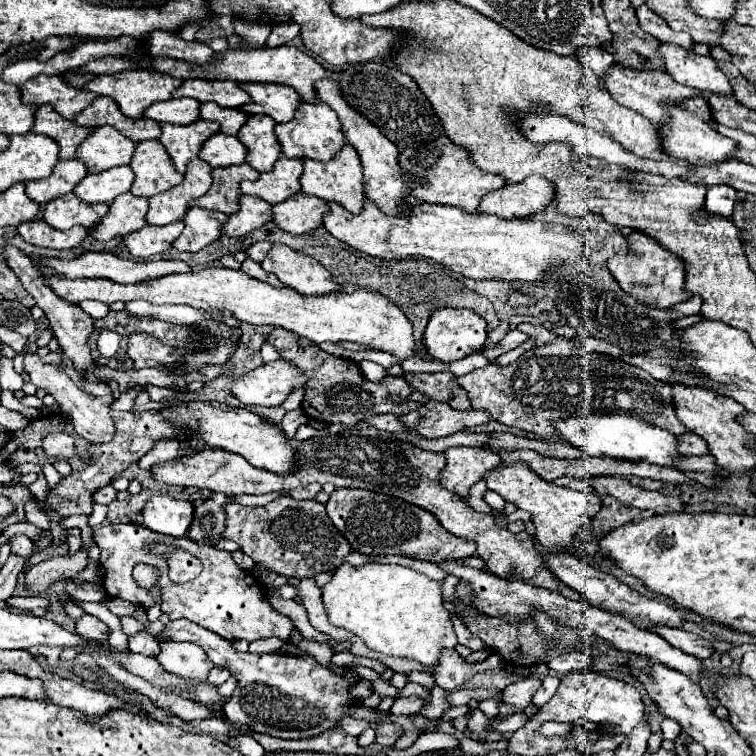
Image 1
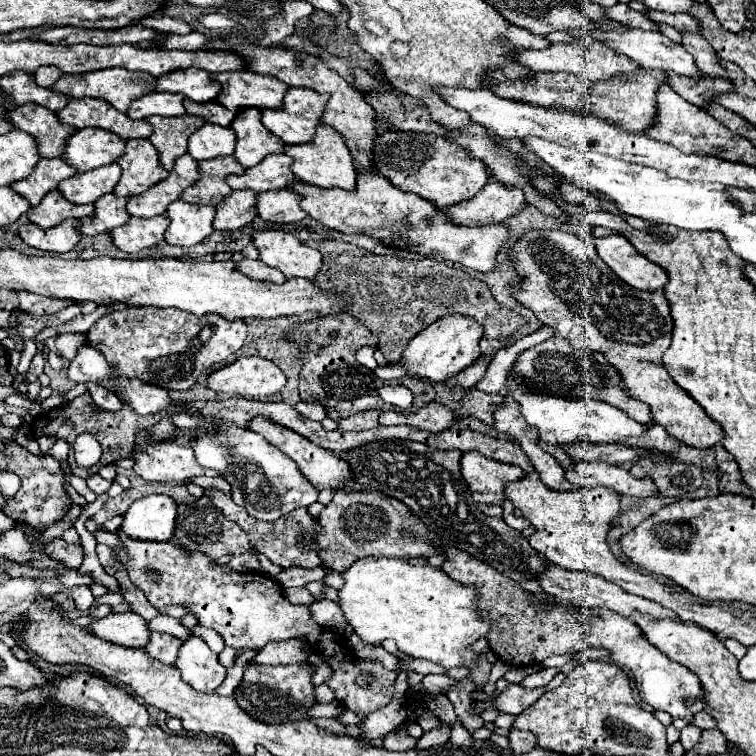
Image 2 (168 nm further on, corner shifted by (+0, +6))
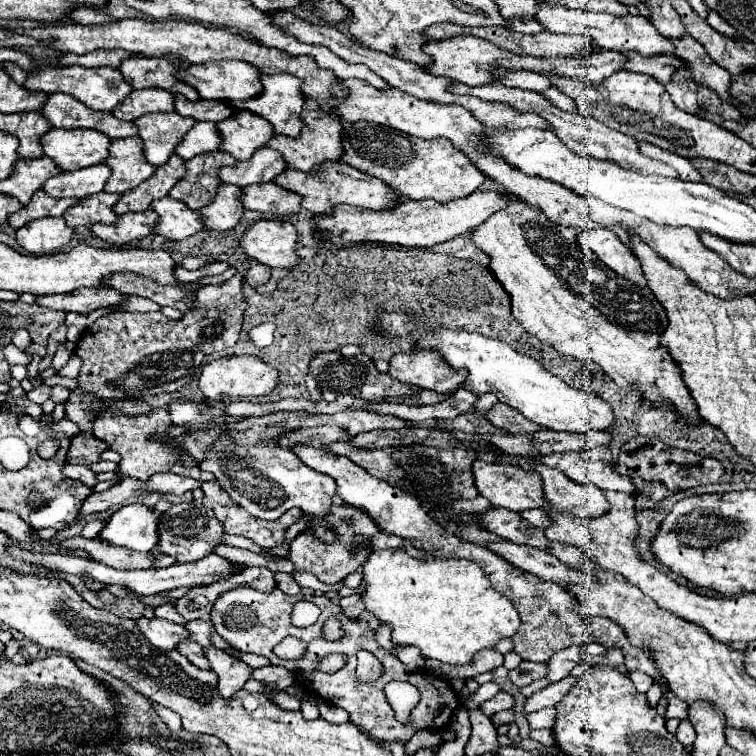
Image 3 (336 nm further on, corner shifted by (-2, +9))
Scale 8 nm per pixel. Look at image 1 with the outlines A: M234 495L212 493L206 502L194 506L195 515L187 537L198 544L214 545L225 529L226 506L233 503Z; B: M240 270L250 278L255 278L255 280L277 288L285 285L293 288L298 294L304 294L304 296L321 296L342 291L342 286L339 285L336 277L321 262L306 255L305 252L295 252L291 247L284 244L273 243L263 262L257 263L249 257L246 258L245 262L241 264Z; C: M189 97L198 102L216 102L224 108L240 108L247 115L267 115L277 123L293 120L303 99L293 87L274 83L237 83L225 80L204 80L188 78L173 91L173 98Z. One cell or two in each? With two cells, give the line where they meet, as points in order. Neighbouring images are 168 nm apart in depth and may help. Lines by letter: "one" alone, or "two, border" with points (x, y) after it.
A: one
B: two, border (260, 263), (262, 267), (271, 272), (283, 285)
C: two, border (240, 83), (239, 85), (251, 100), (239, 107)

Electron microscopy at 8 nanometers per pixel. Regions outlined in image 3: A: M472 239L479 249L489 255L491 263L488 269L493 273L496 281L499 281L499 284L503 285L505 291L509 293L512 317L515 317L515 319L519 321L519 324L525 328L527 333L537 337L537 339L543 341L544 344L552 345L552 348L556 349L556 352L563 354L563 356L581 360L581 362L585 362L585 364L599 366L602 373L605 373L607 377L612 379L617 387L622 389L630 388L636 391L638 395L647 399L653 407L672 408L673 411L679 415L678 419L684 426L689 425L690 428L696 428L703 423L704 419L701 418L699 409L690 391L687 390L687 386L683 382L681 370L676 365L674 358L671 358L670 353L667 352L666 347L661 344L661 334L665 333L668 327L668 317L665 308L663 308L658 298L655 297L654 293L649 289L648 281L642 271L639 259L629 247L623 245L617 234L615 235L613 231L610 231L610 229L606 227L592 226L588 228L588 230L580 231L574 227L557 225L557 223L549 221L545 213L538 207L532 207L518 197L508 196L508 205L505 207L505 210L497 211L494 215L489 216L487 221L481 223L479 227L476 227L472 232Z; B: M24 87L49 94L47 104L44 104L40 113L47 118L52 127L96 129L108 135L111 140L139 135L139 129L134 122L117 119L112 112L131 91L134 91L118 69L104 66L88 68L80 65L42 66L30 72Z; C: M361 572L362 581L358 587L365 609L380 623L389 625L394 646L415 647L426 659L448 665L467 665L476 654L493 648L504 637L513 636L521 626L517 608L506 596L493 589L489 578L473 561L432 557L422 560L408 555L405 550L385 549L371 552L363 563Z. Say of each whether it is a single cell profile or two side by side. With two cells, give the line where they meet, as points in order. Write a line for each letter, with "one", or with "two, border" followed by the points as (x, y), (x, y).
A: two, border (581, 231), (577, 237), (581, 247), (595, 254), (609, 268), (632, 283), (647, 286)
B: two, border (49, 94), (58, 91), (65, 92), (81, 100), (90, 108), (111, 112)
C: one

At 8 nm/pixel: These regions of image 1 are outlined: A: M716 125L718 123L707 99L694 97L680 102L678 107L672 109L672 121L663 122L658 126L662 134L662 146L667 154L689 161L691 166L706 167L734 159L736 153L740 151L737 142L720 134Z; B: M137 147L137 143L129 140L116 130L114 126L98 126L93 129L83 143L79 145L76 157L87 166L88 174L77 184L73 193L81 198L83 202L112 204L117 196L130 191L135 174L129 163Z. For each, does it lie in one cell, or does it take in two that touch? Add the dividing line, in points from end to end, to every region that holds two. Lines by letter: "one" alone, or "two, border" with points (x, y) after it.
A: one
B: two, border (128, 165), (116, 165), (109, 169), (88, 173)

